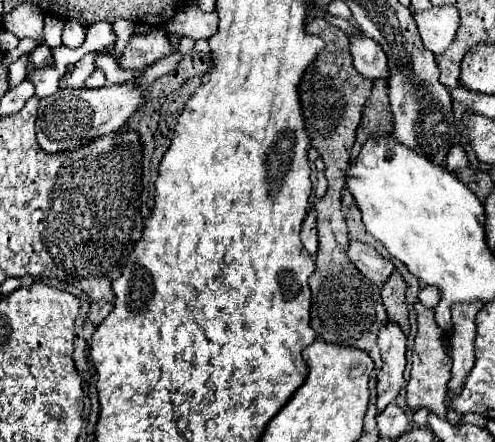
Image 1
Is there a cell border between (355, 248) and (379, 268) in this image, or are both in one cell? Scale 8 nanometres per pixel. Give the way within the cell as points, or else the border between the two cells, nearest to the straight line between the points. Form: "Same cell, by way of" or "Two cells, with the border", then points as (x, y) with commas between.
Same cell, by way of (367, 260)

